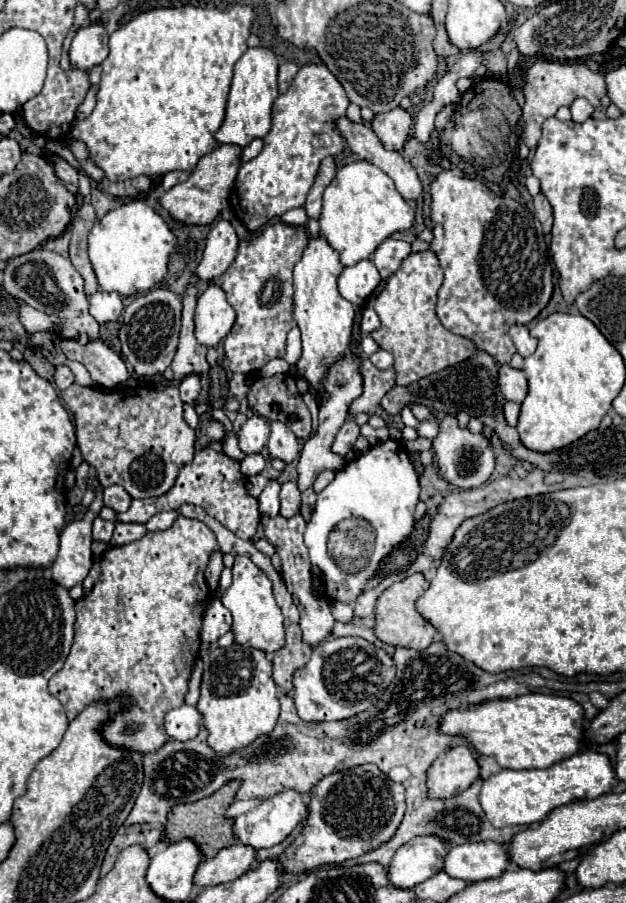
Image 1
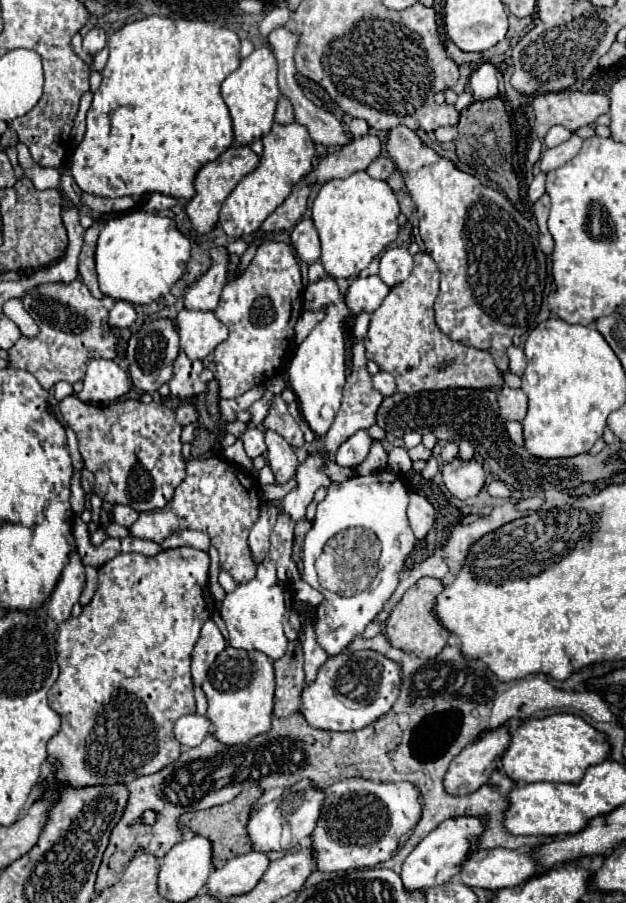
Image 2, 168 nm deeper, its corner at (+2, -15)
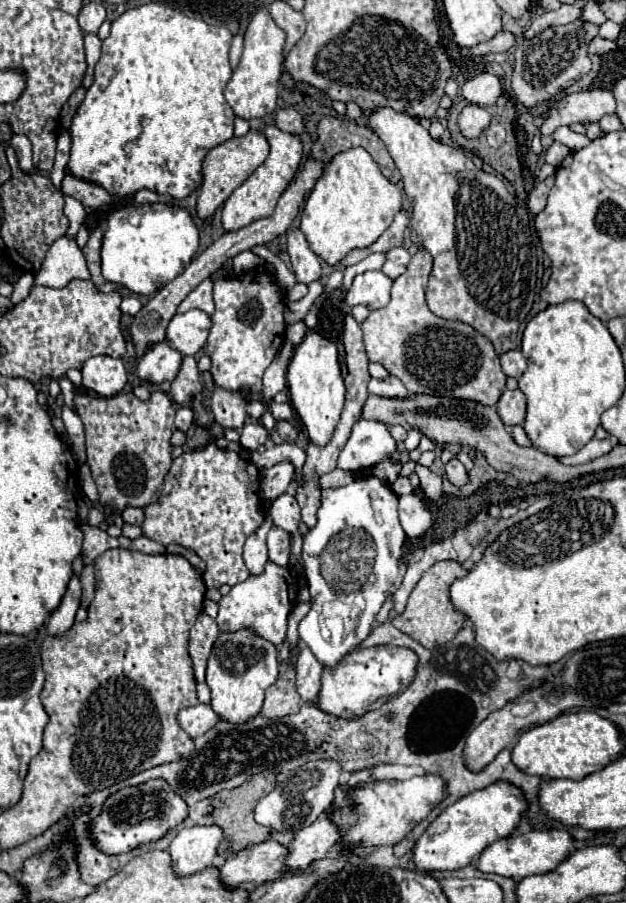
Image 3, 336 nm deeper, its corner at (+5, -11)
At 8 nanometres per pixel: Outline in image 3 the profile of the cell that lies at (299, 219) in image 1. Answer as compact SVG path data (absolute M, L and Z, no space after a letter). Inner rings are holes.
M187 311L177 313L169 327L167 327L167 339L171 345L183 353L183 355L195 355L203 349L207 335L211 331L211 317L203 311Z

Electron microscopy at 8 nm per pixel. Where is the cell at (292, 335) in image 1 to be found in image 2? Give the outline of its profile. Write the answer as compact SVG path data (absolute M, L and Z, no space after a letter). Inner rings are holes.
M316 309L316 311L304 311L296 323L296 339L304 339L312 329L314 329L314 323L322 321L326 315L326 309Z

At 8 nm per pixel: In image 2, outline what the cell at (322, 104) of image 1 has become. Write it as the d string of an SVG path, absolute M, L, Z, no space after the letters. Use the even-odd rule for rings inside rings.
M274 123L270 133L262 137L262 143L264 143L264 153L260 167L250 175L246 175L222 205L220 225L228 237L248 237L254 231L258 231L262 221L276 207L284 203L292 187L312 169L312 159L316 153L314 143L306 127L302 127L300 123L292 123L292 125Z

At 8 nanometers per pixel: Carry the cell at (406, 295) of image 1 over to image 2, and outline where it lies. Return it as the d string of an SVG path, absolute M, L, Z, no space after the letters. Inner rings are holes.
M428 253L414 255L414 269L406 281L392 287L380 309L372 313L370 329L364 339L366 357L382 371L390 373L400 393L444 391L444 389L496 389L504 385L488 351L468 347L444 335L434 323L434 299L438 295L440 271Z

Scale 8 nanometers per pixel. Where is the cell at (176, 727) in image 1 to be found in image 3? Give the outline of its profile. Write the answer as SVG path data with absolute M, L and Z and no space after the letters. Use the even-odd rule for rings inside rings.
M201 703L195 705L195 707L181 709L179 715L177 715L177 719L179 719L181 729L183 729L191 739L195 739L195 737L207 733L207 731L219 721L217 713L215 713L209 705L201 705Z

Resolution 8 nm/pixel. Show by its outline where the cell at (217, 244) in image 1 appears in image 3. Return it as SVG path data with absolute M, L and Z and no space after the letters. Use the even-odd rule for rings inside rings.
M205 279L201 285L197 285L179 305L179 313L185 313L189 309L201 309L207 315L213 315L215 305L213 305L213 281Z

